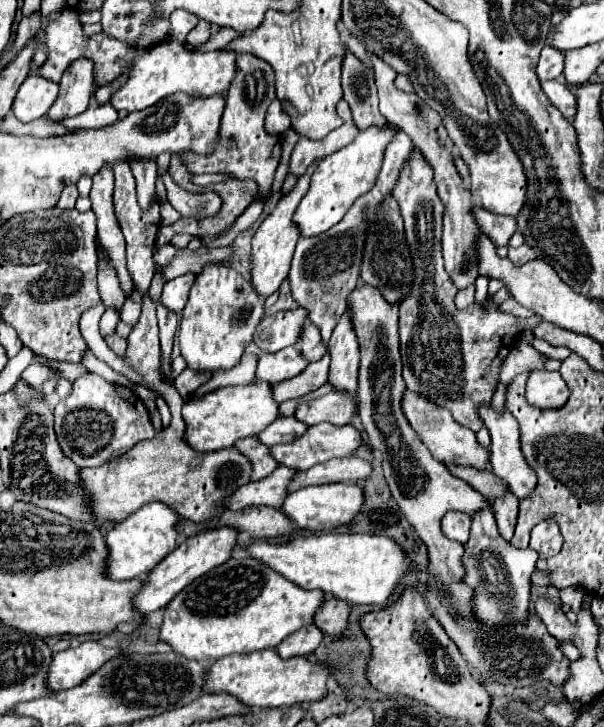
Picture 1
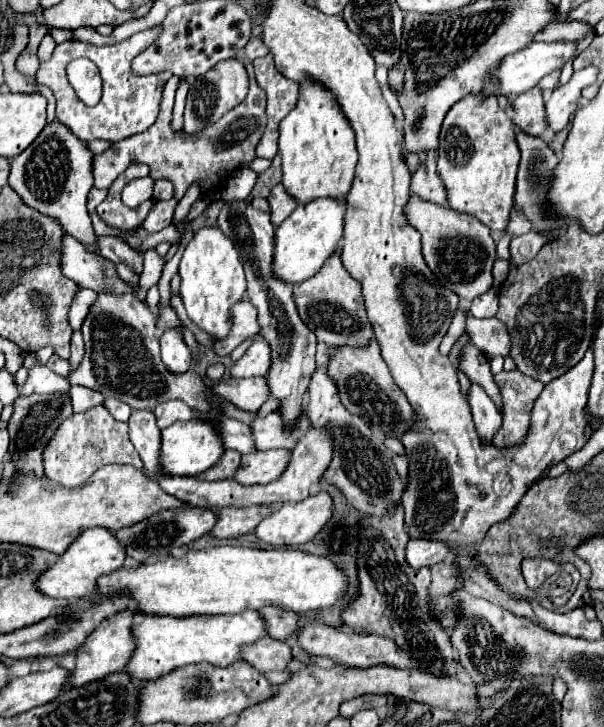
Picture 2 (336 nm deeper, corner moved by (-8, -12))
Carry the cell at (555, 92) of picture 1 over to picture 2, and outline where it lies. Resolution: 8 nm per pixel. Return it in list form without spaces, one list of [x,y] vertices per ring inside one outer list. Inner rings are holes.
[[[531,88],[529,92],[523,92],[513,98],[513,124],[529,134],[529,136],[541,136],[547,130],[545,122],[545,104],[543,104],[543,92],[541,88]]]

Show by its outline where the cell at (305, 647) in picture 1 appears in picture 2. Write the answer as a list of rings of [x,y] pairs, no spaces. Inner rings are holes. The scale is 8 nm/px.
[[[269,636],[259,638],[255,644],[243,648],[243,660],[247,660],[255,670],[285,670],[291,660],[291,650],[285,642],[273,640]]]

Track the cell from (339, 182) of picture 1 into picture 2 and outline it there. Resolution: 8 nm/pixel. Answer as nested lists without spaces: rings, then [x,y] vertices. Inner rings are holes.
[[[317,198],[307,206],[299,206],[275,232],[275,252],[273,252],[273,276],[287,284],[297,284],[311,278],[325,260],[335,252],[343,236],[343,218],[347,204],[333,198]]]

